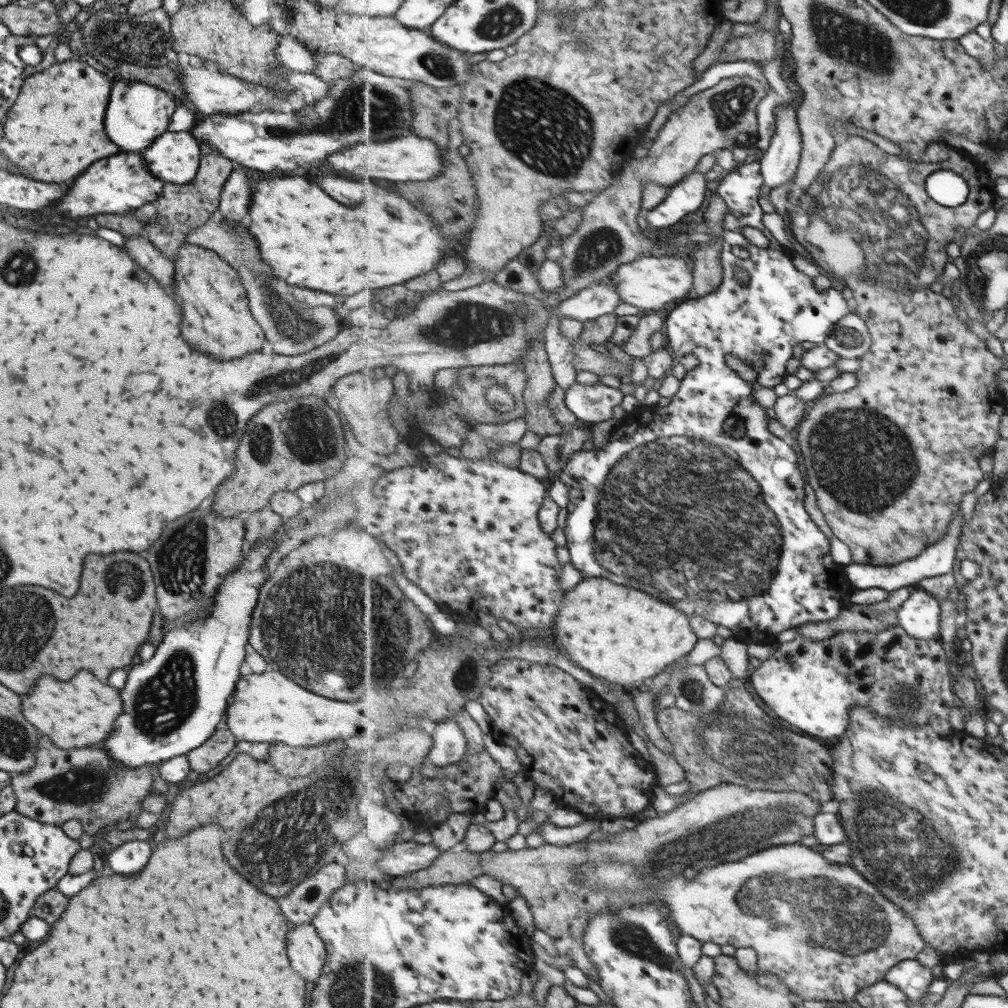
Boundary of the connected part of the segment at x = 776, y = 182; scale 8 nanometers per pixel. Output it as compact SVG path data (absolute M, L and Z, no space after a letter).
M792 46L785 49L781 56L785 59L783 77L793 92L793 99L789 102L789 105L781 105L780 101L775 108L777 131L771 140L770 148L762 156L763 174L772 190L776 190L784 184L790 184L790 180L797 178L804 150L803 132L799 123L799 108L805 102L805 93L802 94L803 88L797 82L797 60L793 54Z

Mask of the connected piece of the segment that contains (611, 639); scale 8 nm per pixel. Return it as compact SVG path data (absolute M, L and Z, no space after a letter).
M594 577L585 579L576 588L567 591L567 598L563 606L563 610L559 614L559 618L556 624L556 630L553 634L556 639L560 642L561 648L564 653L578 666L588 671L590 674L600 680L608 680L612 682L615 687L627 689L628 691L639 691L645 689L650 682L646 682L648 678L654 678L662 674L666 668L672 668L673 664L679 661L685 656L688 657L695 649L696 645L699 644L699 634L693 627L691 616L684 609L676 608L674 604L670 602L664 602L648 592L642 592L642 590L636 590L636 588L630 588L630 586L624 586L624 584L614 584L612 580L604 577Z

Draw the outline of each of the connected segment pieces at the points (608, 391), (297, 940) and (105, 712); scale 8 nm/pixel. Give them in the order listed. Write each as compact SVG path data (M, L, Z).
M600 381L595 385L576 383L567 391L567 403L586 423L601 423L614 418L614 408L623 404L626 392L626 388L613 388Z
M311 922L290 925L290 930L292 932L286 940L290 964L292 968L296 968L296 972L300 972L304 980L316 983L327 957L324 941L318 936Z
M82 670L72 680L60 682L52 676L42 676L34 690L21 695L22 715L42 735L46 735L58 748L97 748L111 733L116 717L124 712L124 702L108 684L102 684L90 672Z

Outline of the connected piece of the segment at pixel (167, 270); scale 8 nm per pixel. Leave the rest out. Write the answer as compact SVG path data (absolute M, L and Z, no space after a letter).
M125 237L125 250L144 270L168 292L182 302L182 336L192 348L218 358L240 359L251 352L261 351L265 341L264 331L254 320L249 309L248 295L239 274L217 252L190 244L182 245L175 260L166 258L146 237Z

